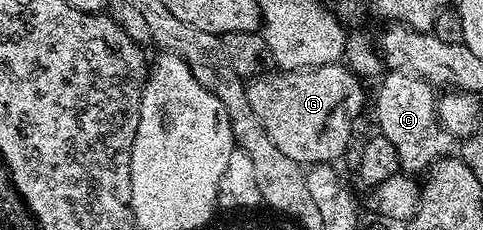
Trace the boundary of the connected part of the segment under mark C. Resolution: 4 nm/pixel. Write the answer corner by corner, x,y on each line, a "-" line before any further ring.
399,69
384,74
379,82
375,101
377,129
387,137
387,141
391,141
399,156
399,169
404,174
422,174
437,158
451,157
460,152
460,138
447,133
437,121
437,93
432,84

